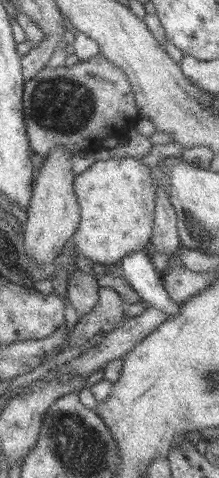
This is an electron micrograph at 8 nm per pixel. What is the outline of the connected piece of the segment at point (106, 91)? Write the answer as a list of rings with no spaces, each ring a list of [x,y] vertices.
[[[101,54],[69,68],[67,66],[51,68],[47,65],[30,80],[24,81],[22,97],[27,137],[33,152],[43,157],[55,147],[65,147],[74,153],[84,149],[89,150],[89,145],[97,142],[99,138],[114,137],[121,131],[136,127],[142,118],[136,94],[133,92],[128,76],[121,68],[114,66]]]

